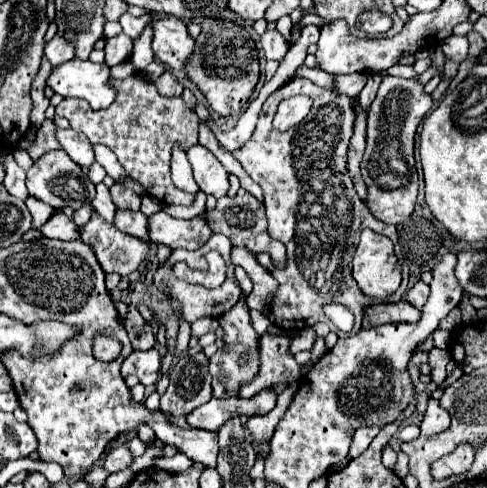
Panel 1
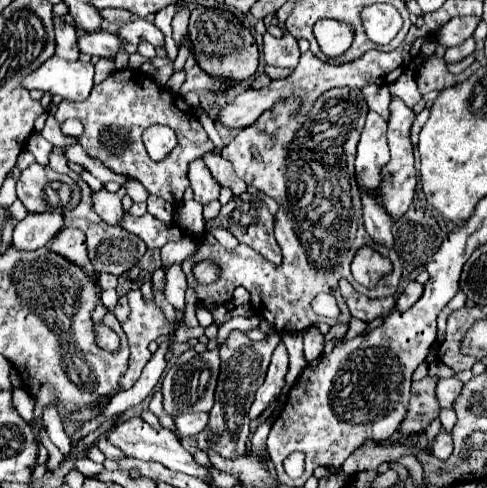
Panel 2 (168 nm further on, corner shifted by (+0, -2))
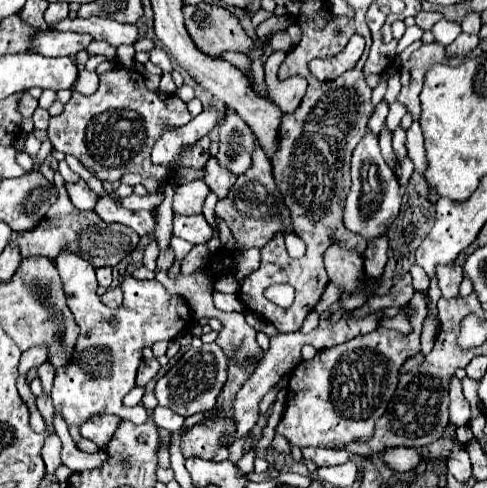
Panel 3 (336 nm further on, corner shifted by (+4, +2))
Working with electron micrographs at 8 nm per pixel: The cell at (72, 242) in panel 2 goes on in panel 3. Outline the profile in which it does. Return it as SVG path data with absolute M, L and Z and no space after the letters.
M59 252L59 256L55 258L55 266L61 274L63 280L63 288L67 294L67 304L81 328L77 346L75 346L75 354L73 354L73 362L67 368L59 368L55 374L55 384L51 390L51 400L55 406L55 412L63 416L63 420L69 426L79 426L83 424L83 420L89 420L89 416L101 416L101 414L117 414L129 422L135 424L143 424L147 420L147 412L143 406L133 406L133 408L125 408L121 404L123 396L135 386L135 372L137 366L141 362L141 348L143 346L153 346L159 340L173 340L181 330L185 330L191 324L191 312L185 304L185 300L181 296L173 296L169 294L159 282L155 280L137 280L133 276L123 280L123 304L117 310L107 308L99 296L97 296L97 278L95 278L95 268L91 268L91 264L87 264L87 260L75 256L73 252Z

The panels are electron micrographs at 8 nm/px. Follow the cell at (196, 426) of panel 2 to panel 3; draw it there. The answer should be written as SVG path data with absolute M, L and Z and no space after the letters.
M157 406L153 412L153 422L161 428L167 428L169 432L179 432L179 428L183 428L183 424L185 424L185 418L175 414L171 408Z

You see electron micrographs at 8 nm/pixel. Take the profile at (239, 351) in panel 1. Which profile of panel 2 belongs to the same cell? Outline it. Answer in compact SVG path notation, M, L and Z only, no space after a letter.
M235 330L227 338L227 342L221 346L221 374L219 384L215 390L215 406L209 412L209 422L203 432L199 432L193 438L187 438L193 448L201 450L213 450L223 458L239 458L247 450L247 438L249 438L249 416L247 408L251 406L251 400L255 398L255 390L263 384L265 372L271 360L271 354L281 342L281 334L272 332L265 340L253 342L243 332Z

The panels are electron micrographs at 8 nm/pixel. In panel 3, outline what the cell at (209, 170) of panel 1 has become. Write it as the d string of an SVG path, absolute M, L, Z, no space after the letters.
M197 178L187 184L181 184L175 192L175 202L173 202L173 212L183 214L183 216L193 216L203 212L203 202L209 194L207 184Z

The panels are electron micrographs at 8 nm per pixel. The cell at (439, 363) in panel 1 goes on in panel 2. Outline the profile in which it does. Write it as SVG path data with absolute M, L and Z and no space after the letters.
M455 376L445 378L445 380L439 380L439 384L437 384L439 406L441 408L453 408L453 402L459 398L461 388L463 388L463 384Z

